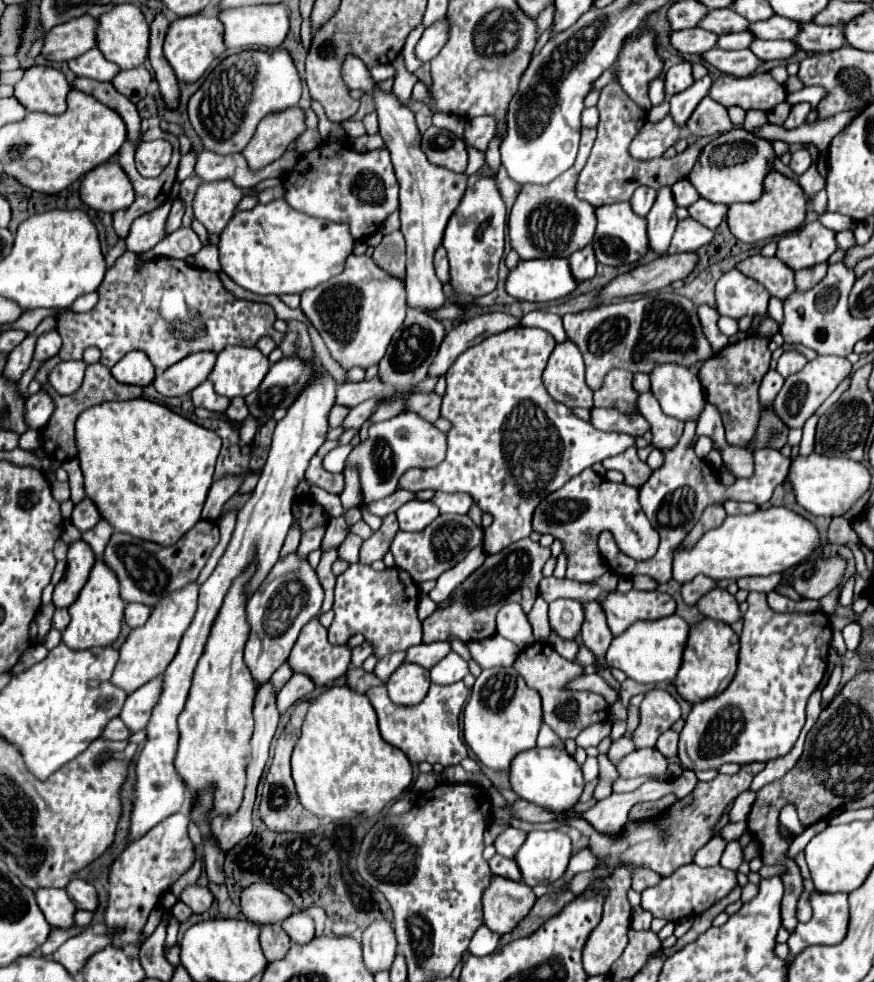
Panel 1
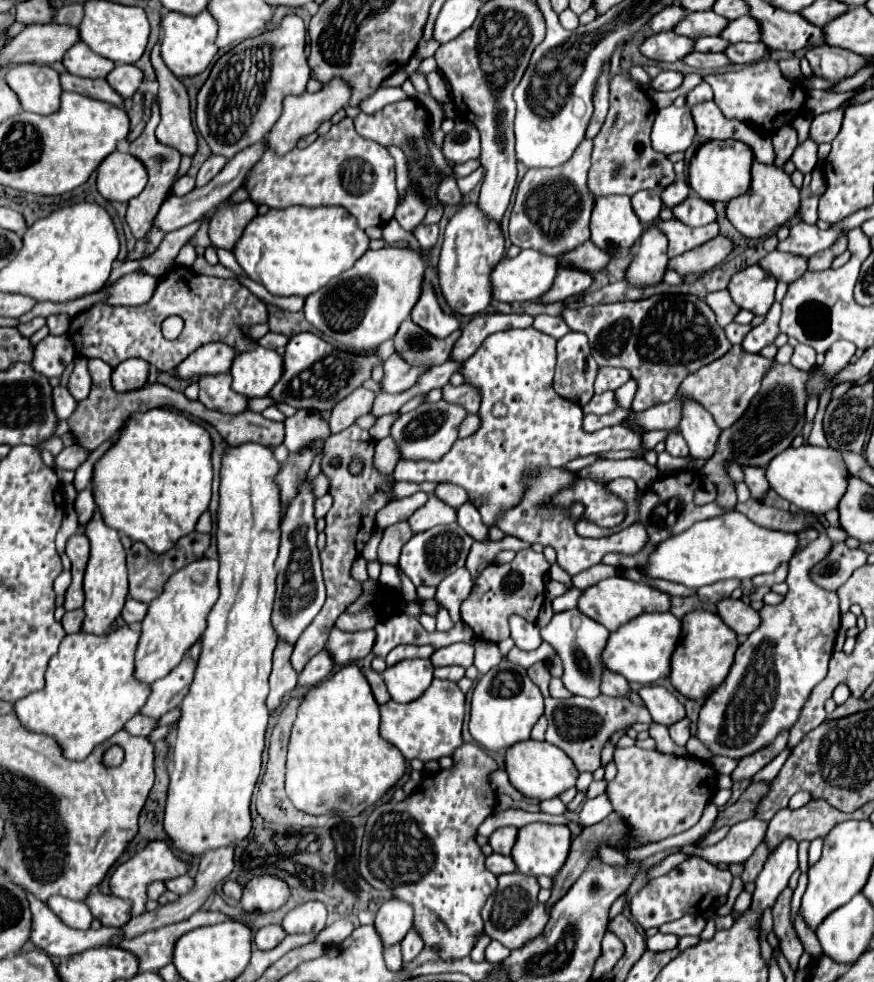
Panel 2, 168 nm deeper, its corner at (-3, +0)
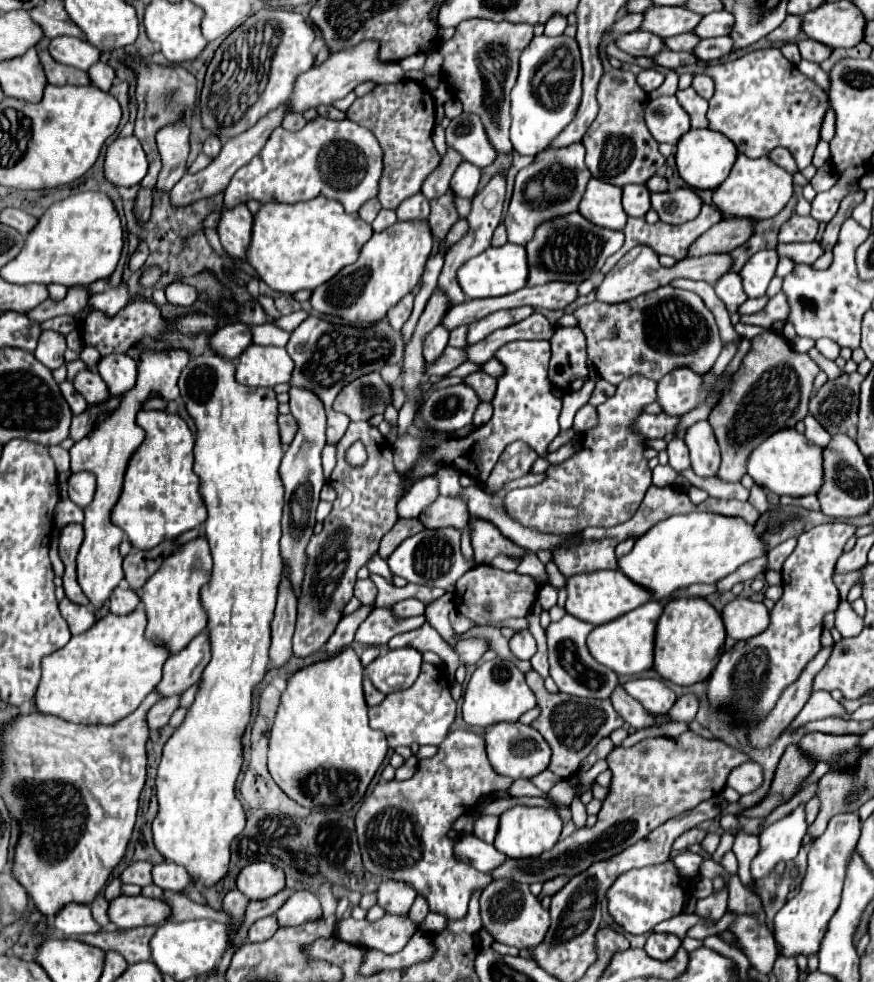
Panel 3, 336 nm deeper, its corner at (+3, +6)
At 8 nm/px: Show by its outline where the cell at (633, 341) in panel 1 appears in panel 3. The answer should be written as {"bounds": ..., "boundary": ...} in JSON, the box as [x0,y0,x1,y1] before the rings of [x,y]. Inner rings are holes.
{"bounds":[574,285,722,385],"boundary":[[[670,285],[644,293],[634,301],[626,301],[626,305],[602,305],[594,301],[576,309],[574,315],[588,339],[588,357],[598,375],[612,385],[618,385],[634,373],[660,381],[676,367],[688,367],[704,375],[712,369],[722,351],[712,311],[696,293]]]}

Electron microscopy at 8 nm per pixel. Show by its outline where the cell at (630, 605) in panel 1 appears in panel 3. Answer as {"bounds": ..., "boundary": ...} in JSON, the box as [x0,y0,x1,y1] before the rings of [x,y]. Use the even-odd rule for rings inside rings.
{"bounds":[566,569,652,625],"boundary":[[[608,569],[568,577],[566,593],[568,593],[566,613],[574,615],[586,623],[592,623],[592,625],[608,623],[608,621],[620,617],[622,613],[640,607],[646,599],[652,599],[650,593],[642,593],[642,589],[632,585],[632,581],[628,581],[628,577],[622,571],[608,571]]]}

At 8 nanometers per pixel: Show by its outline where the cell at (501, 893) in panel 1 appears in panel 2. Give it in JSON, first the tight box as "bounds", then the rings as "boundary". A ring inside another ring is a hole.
{"bounds":[482,873,548,949],"boundary":[[[508,873],[498,877],[498,889],[488,897],[486,905],[482,907],[482,919],[484,919],[484,931],[490,939],[500,941],[508,949],[522,947],[528,939],[534,939],[544,929],[544,923],[548,923],[548,911],[538,901],[540,885],[536,879],[522,875],[522,873]]]}

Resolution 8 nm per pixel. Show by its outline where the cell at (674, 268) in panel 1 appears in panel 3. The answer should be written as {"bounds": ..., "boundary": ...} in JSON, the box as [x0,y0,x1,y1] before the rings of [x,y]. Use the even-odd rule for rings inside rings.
{"bounds":[690,217,754,257],"boundary":[[[728,217],[718,225],[708,229],[696,243],[690,247],[692,257],[702,257],[708,253],[728,253],[744,245],[754,233],[754,219],[748,217]]]}

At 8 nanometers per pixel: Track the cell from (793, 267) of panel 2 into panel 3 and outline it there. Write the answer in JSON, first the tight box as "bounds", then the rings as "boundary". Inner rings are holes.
{"bounds":[776,241,824,265],"boundary":[[[812,241],[812,243],[788,243],[788,245],[780,243],[776,251],[780,253],[780,257],[786,255],[794,263],[806,263],[806,265],[812,265],[824,253],[824,249],[816,241]]]}

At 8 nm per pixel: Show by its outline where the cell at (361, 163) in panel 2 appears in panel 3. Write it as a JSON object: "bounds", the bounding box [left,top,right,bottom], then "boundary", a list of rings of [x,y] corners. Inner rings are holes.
{"bounds":[224,117,382,213],"boundary":[[[316,117],[304,129],[290,133],[274,129],[264,149],[236,171],[224,191],[224,209],[232,209],[250,199],[264,203],[298,203],[318,195],[336,199],[348,213],[356,213],[368,199],[378,195],[382,173],[382,149],[376,137],[348,119],[334,121]]]}

